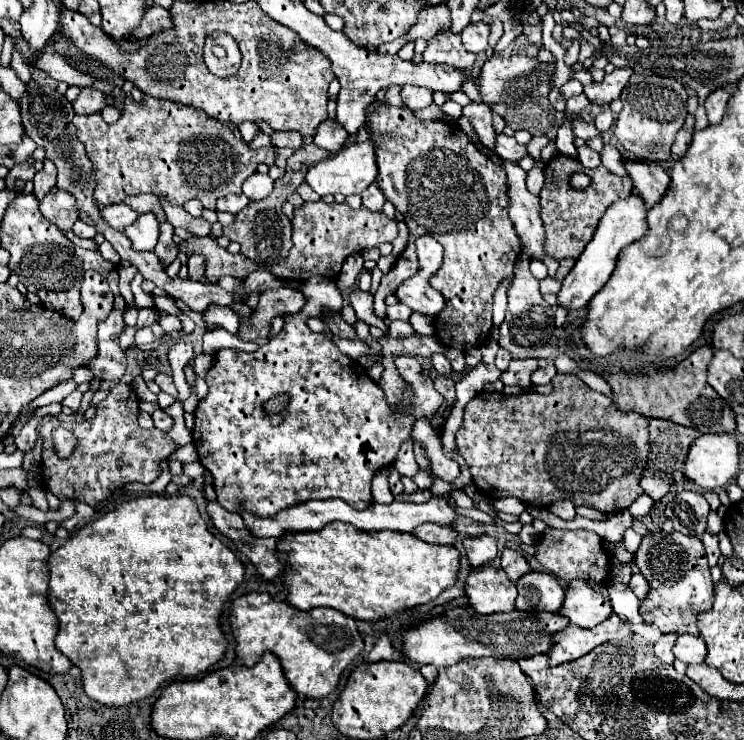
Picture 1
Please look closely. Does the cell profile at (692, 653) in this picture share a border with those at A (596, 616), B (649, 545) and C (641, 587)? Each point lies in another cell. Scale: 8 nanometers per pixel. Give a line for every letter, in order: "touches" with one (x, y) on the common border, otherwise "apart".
A: apart
B: touches (689, 634)
C: apart

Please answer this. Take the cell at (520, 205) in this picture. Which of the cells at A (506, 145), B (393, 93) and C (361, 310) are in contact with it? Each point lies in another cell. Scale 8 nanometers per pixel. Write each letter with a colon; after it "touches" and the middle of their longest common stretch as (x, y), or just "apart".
A: touches (510, 159)
B: apart
C: apart

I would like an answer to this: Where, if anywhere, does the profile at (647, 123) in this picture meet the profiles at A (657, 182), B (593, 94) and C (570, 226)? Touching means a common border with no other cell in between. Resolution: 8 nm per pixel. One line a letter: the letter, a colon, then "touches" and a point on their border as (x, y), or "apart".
A: touches (651, 162)
B: touches (625, 85)
C: apart

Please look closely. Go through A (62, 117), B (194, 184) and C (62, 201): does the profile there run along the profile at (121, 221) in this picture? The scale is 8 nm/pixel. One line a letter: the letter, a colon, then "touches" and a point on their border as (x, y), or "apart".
A: touches (103, 217)
B: touches (112, 203)
C: apart

